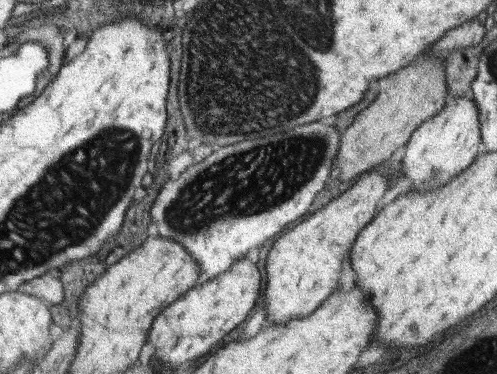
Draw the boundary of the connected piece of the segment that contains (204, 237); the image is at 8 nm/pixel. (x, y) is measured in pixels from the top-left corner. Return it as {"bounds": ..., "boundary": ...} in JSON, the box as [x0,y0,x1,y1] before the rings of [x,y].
{"bounds":[150,121,341,281],"boundary":[[[316,121],[296,126],[284,132],[254,140],[237,141],[218,147],[202,162],[190,165],[176,180],[166,182],[150,210],[158,234],[179,242],[195,259],[200,269],[200,281],[221,276],[237,260],[254,248],[262,248],[266,240],[282,232],[282,226],[296,222],[308,212],[316,194],[324,188],[334,158],[338,156],[341,134],[335,126]]]}

